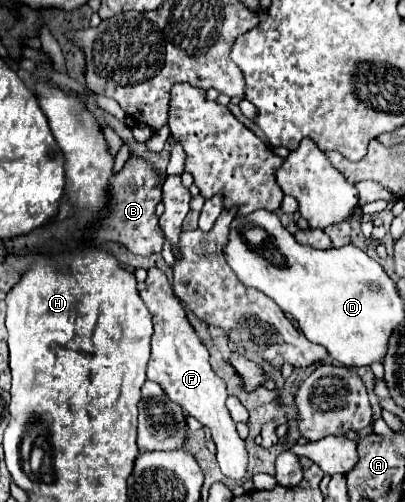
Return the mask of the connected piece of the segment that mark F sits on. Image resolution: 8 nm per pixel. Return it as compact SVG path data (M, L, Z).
M148 269L146 279L146 291L140 291L140 297L144 299L146 307L152 313L154 321L154 335L152 335L152 357L148 361L148 379L156 381L164 393L184 409L184 413L198 419L204 427L210 429L212 439L216 443L216 457L222 473L232 479L242 479L246 475L246 447L244 441L238 437L234 421L226 409L226 381L222 377L216 377L212 365L210 365L210 351L196 335L194 327L190 325L184 307L180 305L178 297L172 291L172 285L168 277L158 269Z

